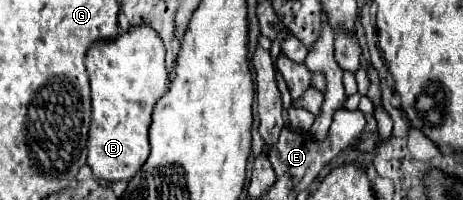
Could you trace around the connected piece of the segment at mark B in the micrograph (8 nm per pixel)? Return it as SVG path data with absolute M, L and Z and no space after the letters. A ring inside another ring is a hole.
M134 25L116 39L96 41L86 53L90 77L91 123L88 131L88 165L96 179L128 181L150 155L148 129L152 109L170 87L162 37L150 25Z

